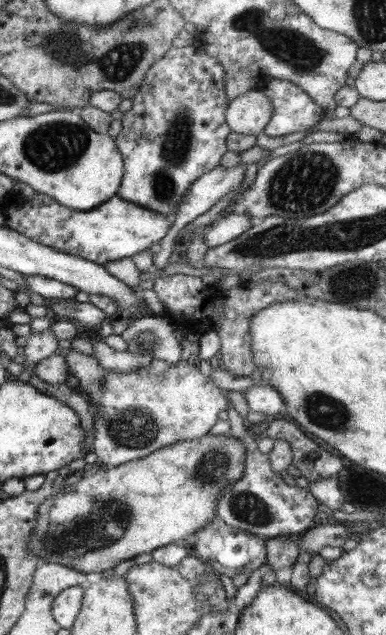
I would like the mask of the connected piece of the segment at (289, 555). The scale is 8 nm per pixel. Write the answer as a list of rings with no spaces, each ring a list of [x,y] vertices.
[[[294,535],[266,538],[266,561],[269,564],[269,569],[278,572],[286,566],[293,566],[301,553],[297,543],[298,539],[299,537]]]

